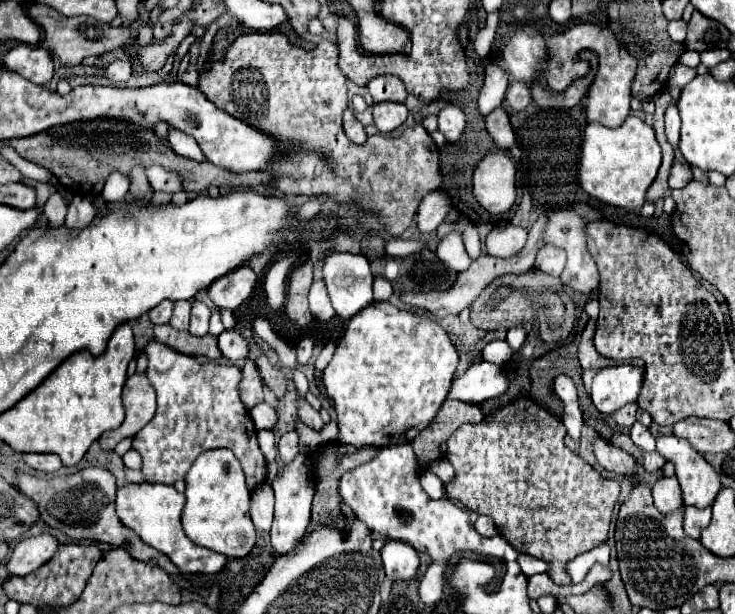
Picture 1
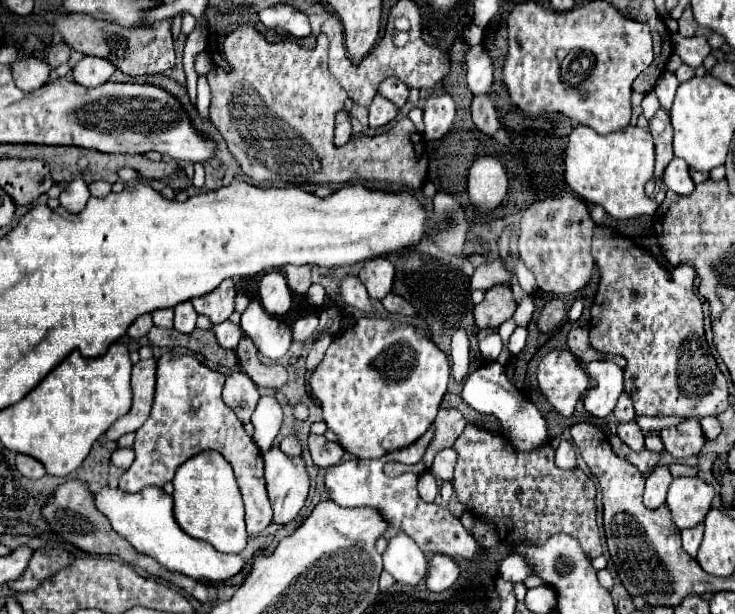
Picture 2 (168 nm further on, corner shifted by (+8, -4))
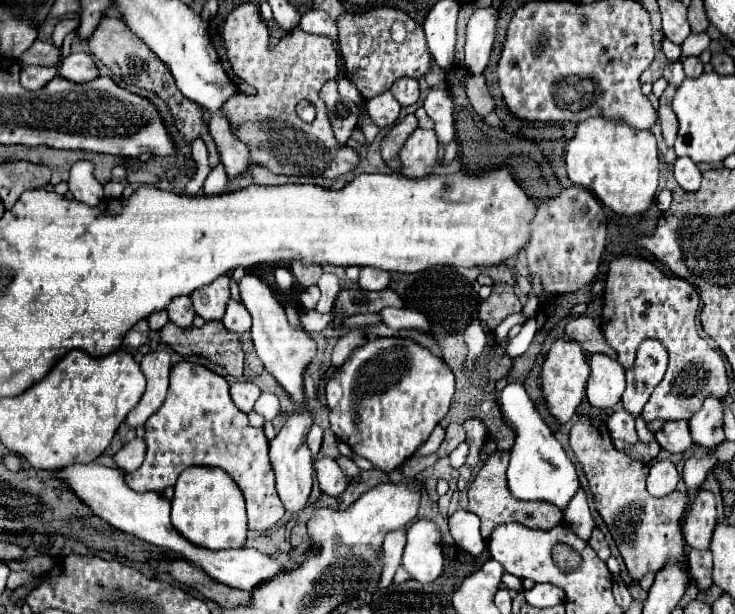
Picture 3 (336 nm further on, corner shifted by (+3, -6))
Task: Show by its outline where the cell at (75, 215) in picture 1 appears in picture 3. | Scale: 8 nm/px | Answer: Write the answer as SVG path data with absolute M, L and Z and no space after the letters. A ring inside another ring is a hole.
M76 161L70 169L70 193L76 201L96 205L104 197L104 187L94 179L94 167L90 161Z

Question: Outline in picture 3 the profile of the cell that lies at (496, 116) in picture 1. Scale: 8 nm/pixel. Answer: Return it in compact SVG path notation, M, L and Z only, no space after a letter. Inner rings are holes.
M468 75L468 79L466 79L466 95L468 95L474 111L480 117L494 111L494 99L488 93L488 87L486 87L482 75Z

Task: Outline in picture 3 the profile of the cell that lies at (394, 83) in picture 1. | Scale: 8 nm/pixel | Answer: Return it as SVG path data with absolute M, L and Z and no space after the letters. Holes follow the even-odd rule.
M402 77L398 79L394 85L392 85L392 95L396 97L396 101L402 103L402 107L408 107L408 105L414 105L418 101L418 95L420 95L420 87L418 87L418 81L412 79L412 77Z

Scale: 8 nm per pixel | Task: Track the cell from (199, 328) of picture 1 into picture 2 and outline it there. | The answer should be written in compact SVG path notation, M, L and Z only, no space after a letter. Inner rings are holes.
M191 301L179 303L173 311L175 311L175 329L181 333L191 333L195 329L195 321L197 321L197 313L195 313Z

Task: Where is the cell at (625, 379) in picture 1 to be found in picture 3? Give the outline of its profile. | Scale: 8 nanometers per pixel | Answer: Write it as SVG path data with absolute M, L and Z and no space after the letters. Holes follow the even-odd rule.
M590 355L590 379L586 387L586 397L590 405L598 409L612 409L626 387L624 367L610 359L608 355Z

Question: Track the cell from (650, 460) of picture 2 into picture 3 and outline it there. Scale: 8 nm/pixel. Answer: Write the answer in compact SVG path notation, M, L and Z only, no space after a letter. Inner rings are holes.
M652 439L652 443L634 443L634 445L628 445L624 443L624 453L628 453L632 459L638 459L642 463L650 463L660 451L660 445Z

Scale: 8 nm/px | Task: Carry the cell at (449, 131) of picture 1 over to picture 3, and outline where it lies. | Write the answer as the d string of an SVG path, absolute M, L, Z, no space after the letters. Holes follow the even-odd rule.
M430 89L430 93L424 99L424 109L426 113L434 119L436 135L442 147L450 143L454 137L454 101L446 89Z

